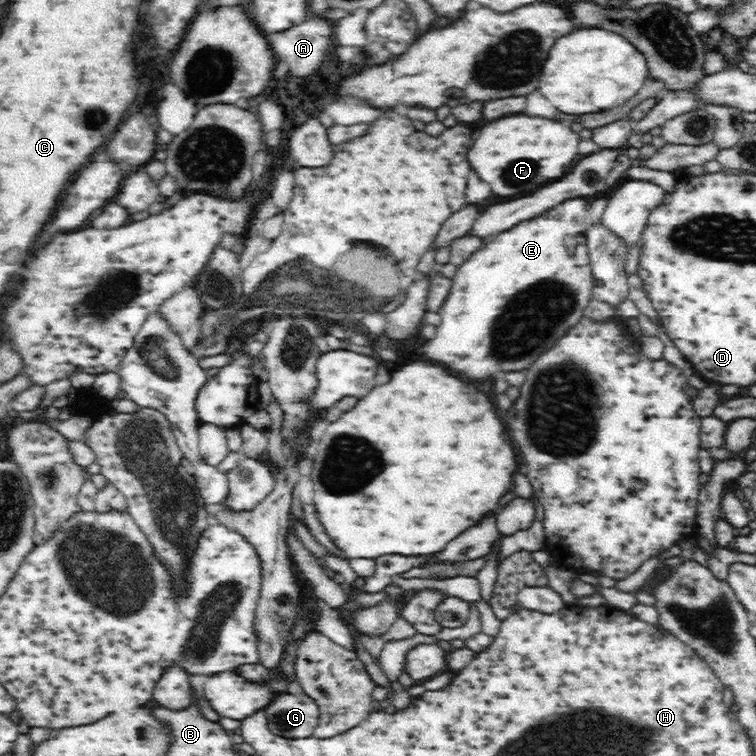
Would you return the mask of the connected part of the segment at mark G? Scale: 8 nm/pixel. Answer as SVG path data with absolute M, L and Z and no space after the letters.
M288 692L275 695L271 703L265 706L263 713L272 734L284 738L312 737L320 718L318 703L306 693L302 693L299 696Z

